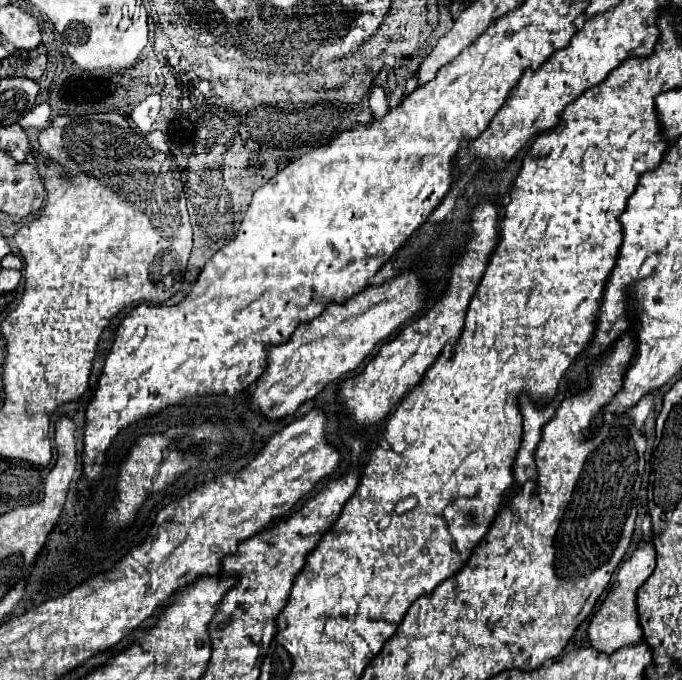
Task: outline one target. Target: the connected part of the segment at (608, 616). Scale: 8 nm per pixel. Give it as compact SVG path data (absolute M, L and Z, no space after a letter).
M648 541L646 547L634 549L630 559L622 563L622 567L620 567L620 571L616 575L616 581L614 581L612 589L608 591L608 597L604 599L604 603L596 611L596 617L592 617L592 621L590 621L588 637L590 637L592 647L596 647L596 649L600 649L604 653L612 653L612 651L616 651L620 647L634 645L634 643L638 643L642 639L636 593L638 593L640 585L652 575L654 567L656 567L656 551L654 551L652 541Z

